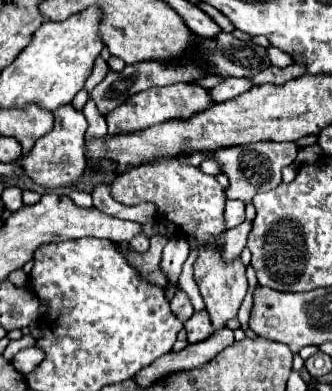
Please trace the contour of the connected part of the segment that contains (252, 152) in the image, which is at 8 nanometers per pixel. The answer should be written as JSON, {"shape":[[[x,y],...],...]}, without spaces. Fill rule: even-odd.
{"shape":[[[262,141],[248,143],[248,147],[228,147],[228,151],[210,151],[210,153],[200,151],[191,155],[181,155],[175,159],[193,166],[199,166],[204,159],[214,159],[218,163],[220,171],[230,181],[228,189],[224,191],[226,199],[240,199],[244,203],[250,203],[256,193],[268,191],[268,189],[274,189],[280,185],[280,181],[282,181],[280,171],[282,171],[282,167],[290,165],[296,159],[296,151],[298,151],[298,147],[294,145],[294,142]]]}

